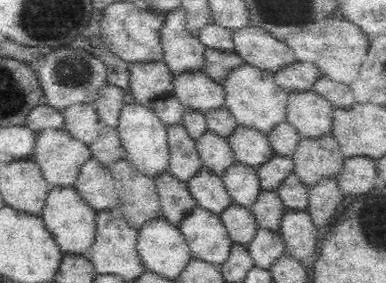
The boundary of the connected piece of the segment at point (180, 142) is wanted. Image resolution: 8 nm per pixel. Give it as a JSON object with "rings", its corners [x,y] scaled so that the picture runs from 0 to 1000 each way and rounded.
{"rings":[[[474,442],[430,445],[430,505],[435,523],[430,608],[482,640],[523,597],[528,580],[505,523],[503,491],[490,484]]]}

